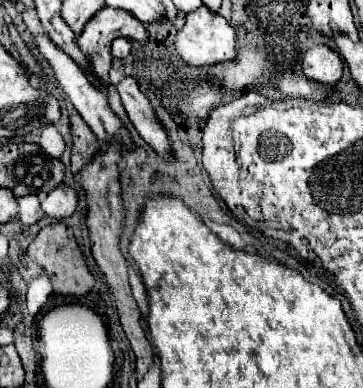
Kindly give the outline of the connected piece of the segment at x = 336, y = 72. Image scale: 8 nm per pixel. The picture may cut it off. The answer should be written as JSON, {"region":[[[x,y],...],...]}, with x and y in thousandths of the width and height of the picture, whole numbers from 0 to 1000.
{"region":[[[862,116],[835,147],[835,193],[879,214],[928,214],[945,188],[939,147],[901,116]]]}

